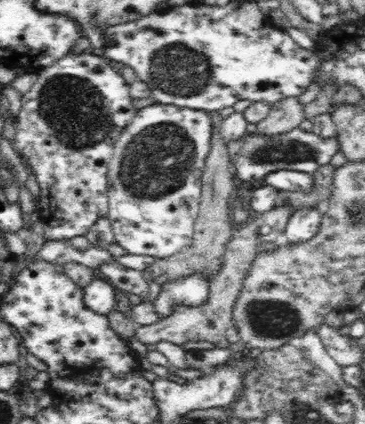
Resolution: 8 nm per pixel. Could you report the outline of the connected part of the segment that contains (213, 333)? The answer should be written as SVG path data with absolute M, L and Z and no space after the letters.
M276 205L271 211L255 215L242 227L237 227L227 245L221 271L211 280L207 300L199 306L178 306L169 316L158 319L151 325L140 325L135 329L134 337L152 348L160 341L167 341L180 347L189 341L192 343L207 341L214 344L216 348L228 350L229 342L225 331L232 326L232 310L241 293L242 285L250 273L250 267L254 263L253 259L258 253L262 253L265 247L272 246L285 232L286 224L292 213L293 209L290 206Z

